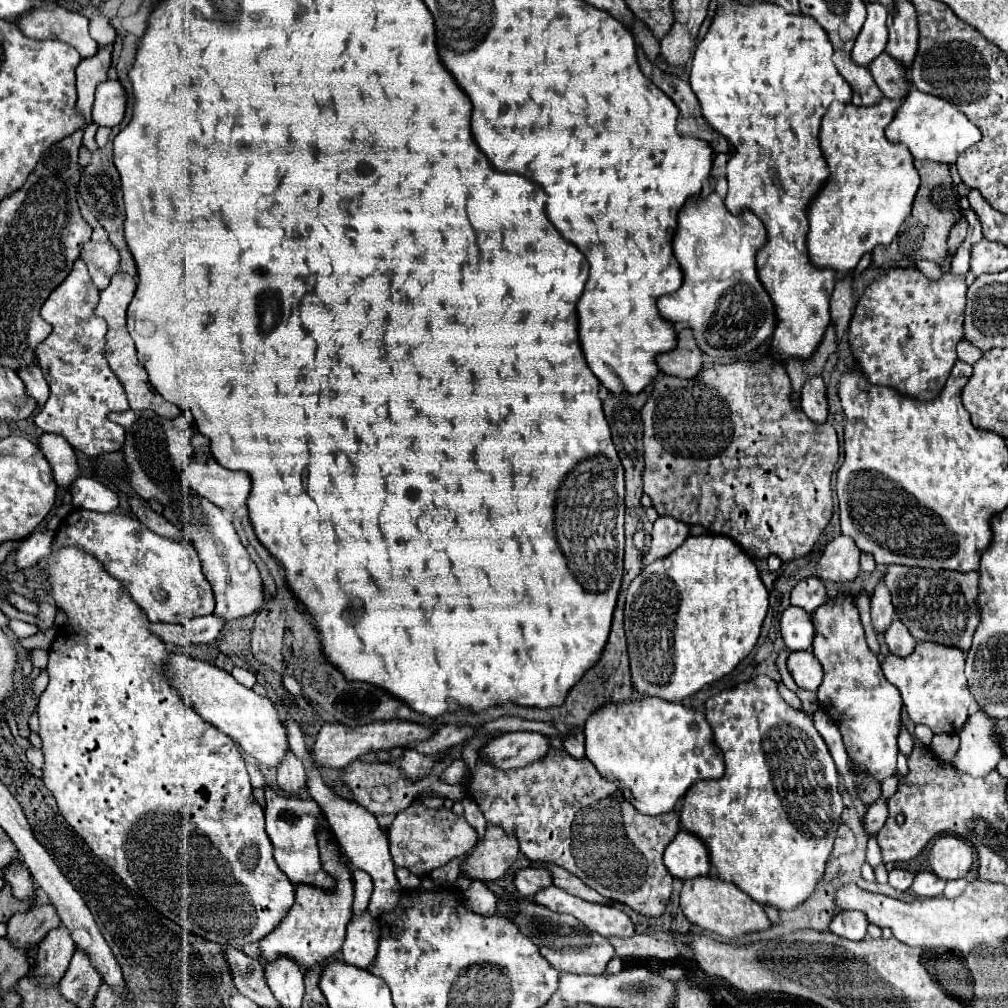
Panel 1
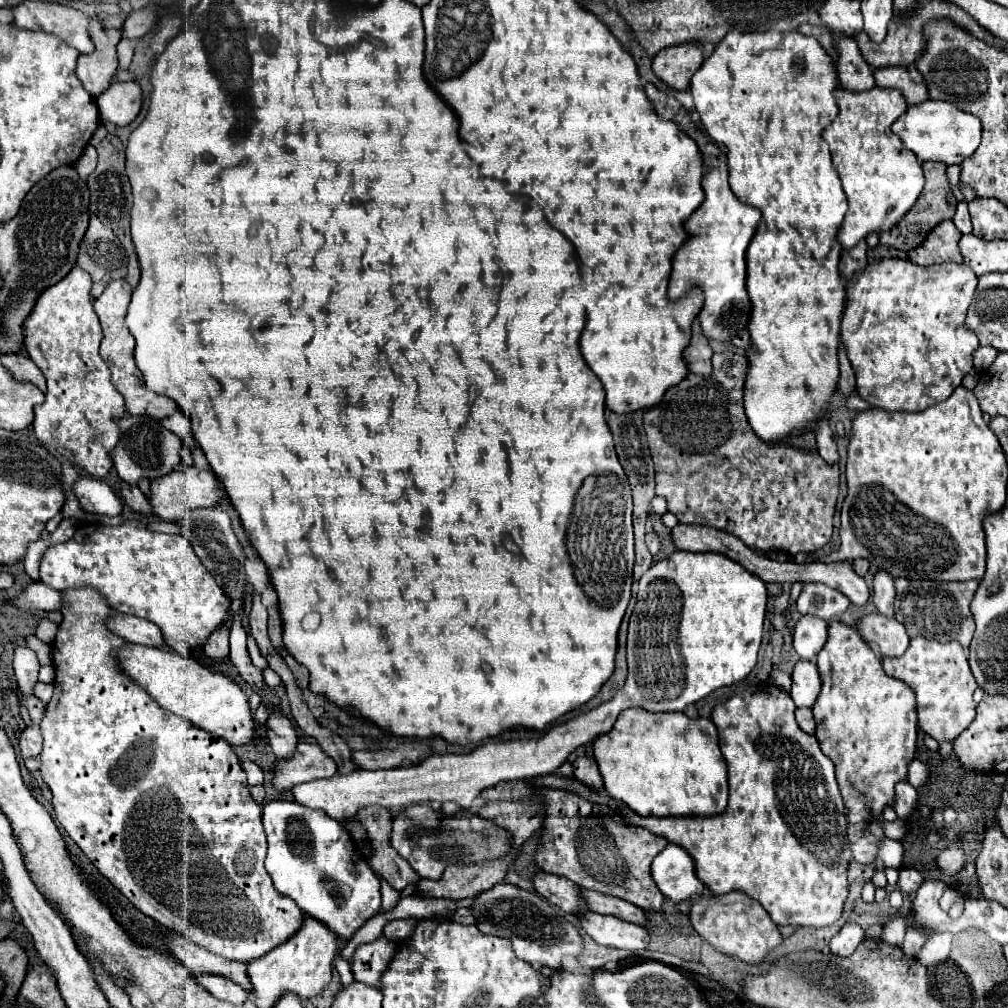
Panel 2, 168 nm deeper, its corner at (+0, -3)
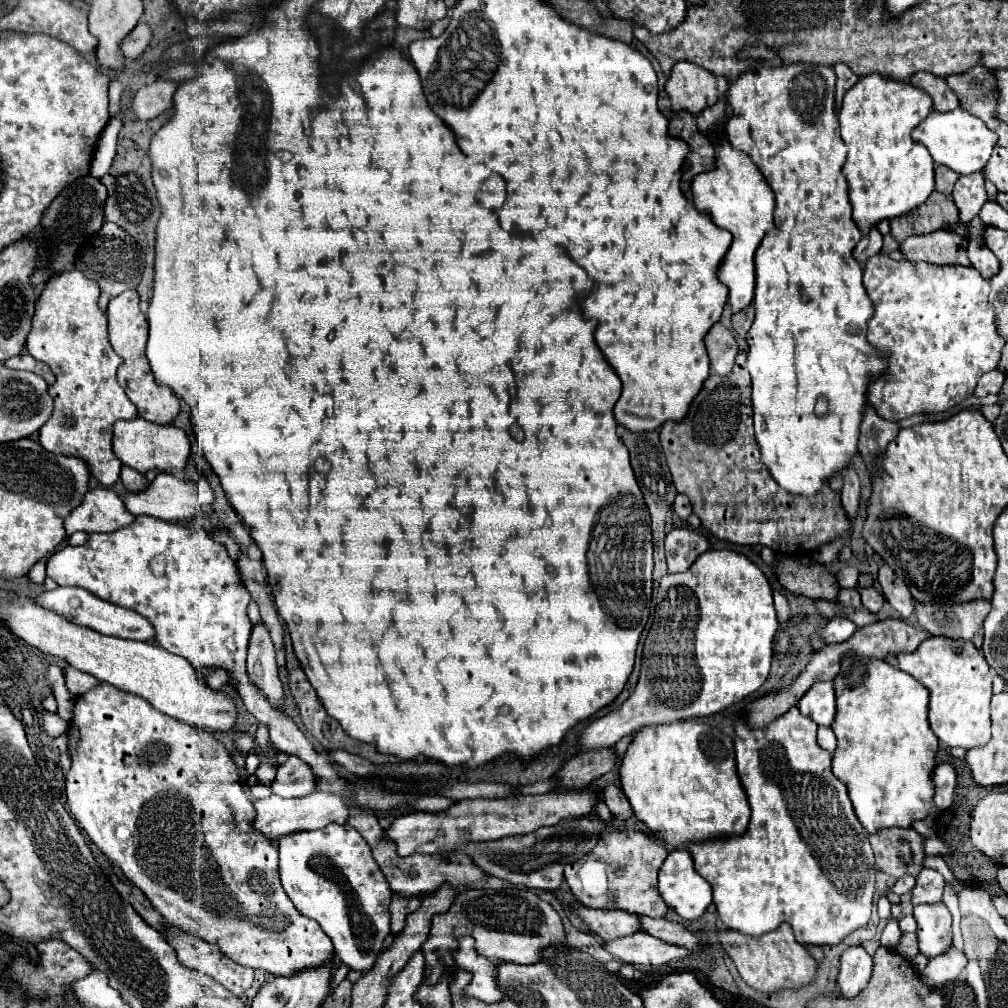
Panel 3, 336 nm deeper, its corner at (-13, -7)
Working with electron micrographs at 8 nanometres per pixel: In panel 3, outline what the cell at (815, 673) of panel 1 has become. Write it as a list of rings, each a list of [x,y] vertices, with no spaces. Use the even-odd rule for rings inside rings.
[[[816,681],[798,701],[798,709],[818,725],[832,725],[836,713],[832,681]]]

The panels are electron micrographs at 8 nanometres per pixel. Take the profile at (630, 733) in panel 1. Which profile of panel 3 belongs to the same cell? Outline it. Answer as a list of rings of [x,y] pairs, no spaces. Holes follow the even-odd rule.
[[[684,721],[638,729],[620,761],[620,785],[634,815],[644,821],[656,837],[664,839],[672,847],[684,847],[692,841],[706,841],[730,833],[738,835],[744,833],[750,821],[746,793],[736,775],[732,739],[706,723]]]

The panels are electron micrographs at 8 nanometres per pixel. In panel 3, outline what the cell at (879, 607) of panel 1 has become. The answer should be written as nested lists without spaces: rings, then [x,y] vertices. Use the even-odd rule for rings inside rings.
[[[886,563],[878,571],[878,581],[886,601],[900,613],[902,619],[910,619],[910,615],[914,613],[914,597],[910,595],[908,585],[900,581]]]

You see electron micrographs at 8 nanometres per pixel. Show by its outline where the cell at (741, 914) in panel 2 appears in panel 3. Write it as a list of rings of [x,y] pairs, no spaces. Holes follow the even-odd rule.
[[[780,925],[772,933],[760,937],[748,937],[746,933],[736,933],[734,929],[718,931],[718,943],[724,947],[726,955],[734,961],[740,977],[758,991],[778,991],[808,985],[816,977],[816,961],[808,955],[804,945],[800,945],[790,925]]]

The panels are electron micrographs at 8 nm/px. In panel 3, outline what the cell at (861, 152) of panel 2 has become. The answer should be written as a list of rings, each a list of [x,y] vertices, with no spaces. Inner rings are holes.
[[[880,75],[862,77],[846,95],[840,109],[840,133],[848,145],[848,157],[844,163],[844,177],[848,181],[848,195],[854,207],[854,221],[862,235],[868,235],[882,219],[894,219],[920,207],[934,191],[934,161],[928,149],[910,137],[910,131],[928,117],[932,111],[932,99],[926,91],[912,87],[910,83],[884,79]]]

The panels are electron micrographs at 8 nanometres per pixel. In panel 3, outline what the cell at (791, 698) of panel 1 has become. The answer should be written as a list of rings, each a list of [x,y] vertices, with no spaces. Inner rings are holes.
[[[818,727],[818,745],[830,753],[834,753],[836,749],[836,737],[834,737],[834,731],[830,727]]]

